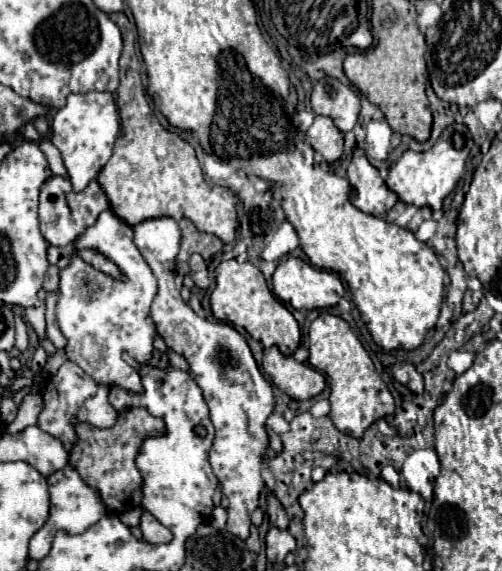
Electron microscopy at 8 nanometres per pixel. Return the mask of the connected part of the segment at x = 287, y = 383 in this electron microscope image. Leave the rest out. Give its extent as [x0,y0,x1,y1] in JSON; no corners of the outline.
[262,347,326,401]

